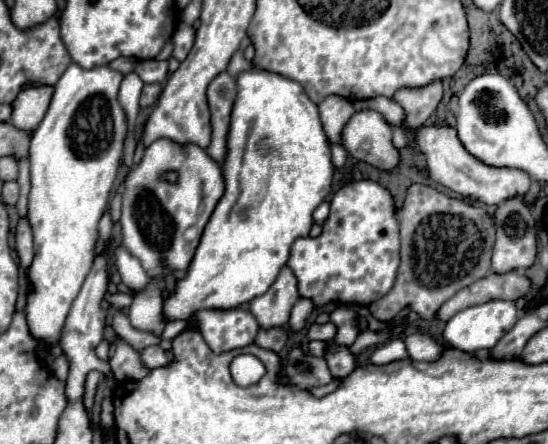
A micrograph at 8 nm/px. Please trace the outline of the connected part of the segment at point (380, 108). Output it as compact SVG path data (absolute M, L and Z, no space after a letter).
M384 96L370 98L370 100L356 100L354 106L358 110L376 110L376 112L380 112L394 126L400 126L402 118L404 118L402 106L398 102L394 102L394 100L390 100L390 98L384 98Z

